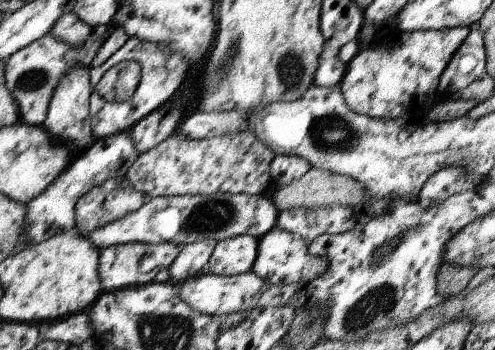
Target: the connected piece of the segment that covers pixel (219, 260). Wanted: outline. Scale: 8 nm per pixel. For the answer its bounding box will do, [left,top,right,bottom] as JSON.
[208,234,259,276]

